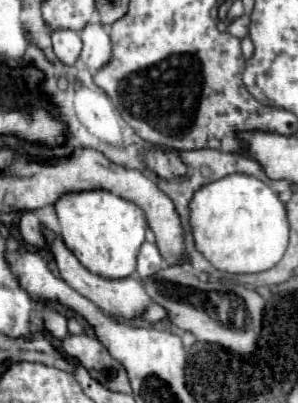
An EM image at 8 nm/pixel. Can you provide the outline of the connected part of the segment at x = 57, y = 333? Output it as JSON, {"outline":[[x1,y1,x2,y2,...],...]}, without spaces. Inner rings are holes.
{"outline":[[46,307,44,309,44,327,46,331,50,331,52,337,56,339,64,339,68,335,68,329,66,329,66,317,56,311,54,307]]}

